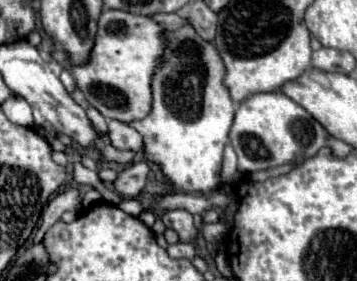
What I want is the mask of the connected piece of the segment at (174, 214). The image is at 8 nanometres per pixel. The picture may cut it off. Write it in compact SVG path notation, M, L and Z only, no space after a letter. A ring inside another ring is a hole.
M169 210L163 216L163 224L167 228L173 228L179 234L179 242L195 242L197 228L193 224L193 216L187 210Z

